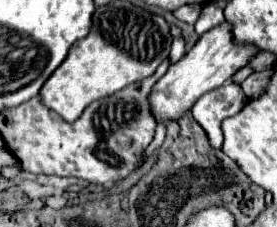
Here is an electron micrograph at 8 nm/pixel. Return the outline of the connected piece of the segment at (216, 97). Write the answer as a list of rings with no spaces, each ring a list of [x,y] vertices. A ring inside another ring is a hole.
[[[227,82],[207,94],[203,94],[191,108],[193,118],[203,126],[213,148],[221,148],[223,132],[221,122],[235,116],[247,102],[245,92],[235,82]]]

